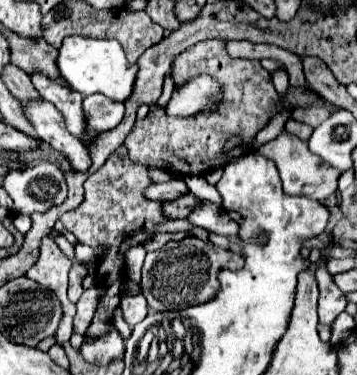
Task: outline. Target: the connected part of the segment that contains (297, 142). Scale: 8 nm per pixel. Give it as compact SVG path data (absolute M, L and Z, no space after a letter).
M281 131L273 141L265 143L259 149L259 153L265 153L265 157L277 165L279 177L283 181L283 191L287 195L307 195L307 197L315 197L315 199L323 201L337 191L337 179L339 179L341 171L335 167L329 167L329 163L325 163L321 157L313 155L307 147L307 141L299 139L297 135L289 135L287 131Z

